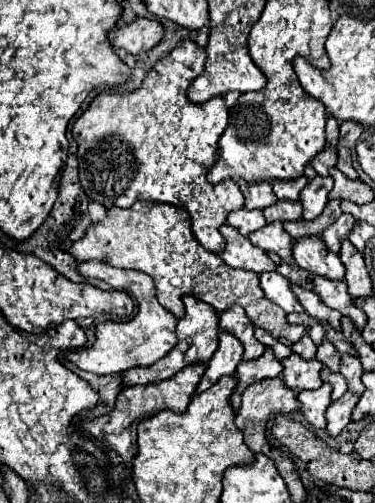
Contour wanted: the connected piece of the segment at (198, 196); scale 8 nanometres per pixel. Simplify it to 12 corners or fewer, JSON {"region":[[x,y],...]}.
{"region":[[192,40],[74,122],[80,184],[106,208],[188,210],[196,240],[244,206],[206,180],[228,124],[194,104]]}

